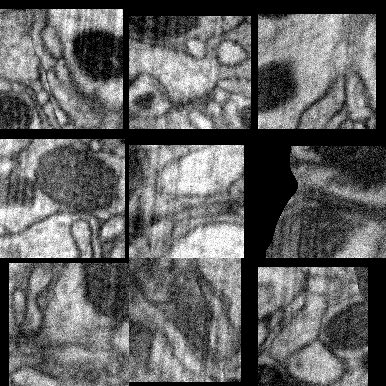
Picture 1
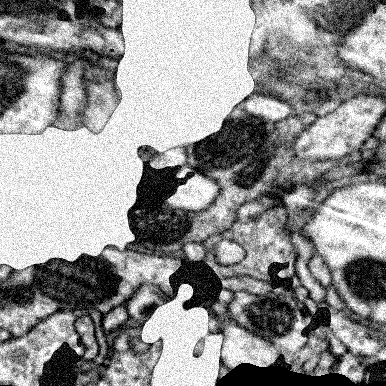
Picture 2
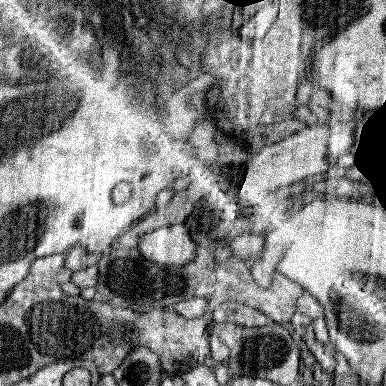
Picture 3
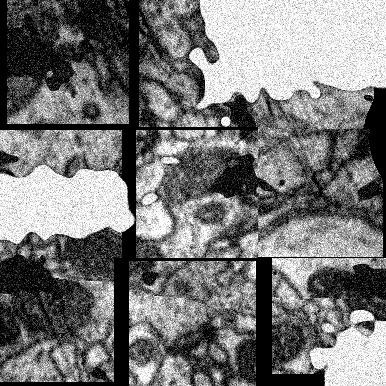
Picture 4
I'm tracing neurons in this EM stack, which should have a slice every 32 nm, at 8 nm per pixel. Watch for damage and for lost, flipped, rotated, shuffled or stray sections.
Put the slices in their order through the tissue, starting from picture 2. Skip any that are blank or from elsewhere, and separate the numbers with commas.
2, 1, 4, 3

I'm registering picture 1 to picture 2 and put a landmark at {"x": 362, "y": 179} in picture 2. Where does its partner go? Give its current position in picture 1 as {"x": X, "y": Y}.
{"x": 227, "y": 219}

